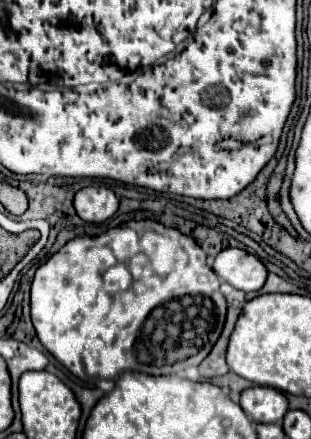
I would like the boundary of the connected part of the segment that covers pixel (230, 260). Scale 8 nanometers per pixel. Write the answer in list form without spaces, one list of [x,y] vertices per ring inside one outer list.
[[[241,248],[221,250],[215,258],[213,270],[221,280],[243,292],[261,290],[267,280],[265,264],[255,254],[249,254]]]

